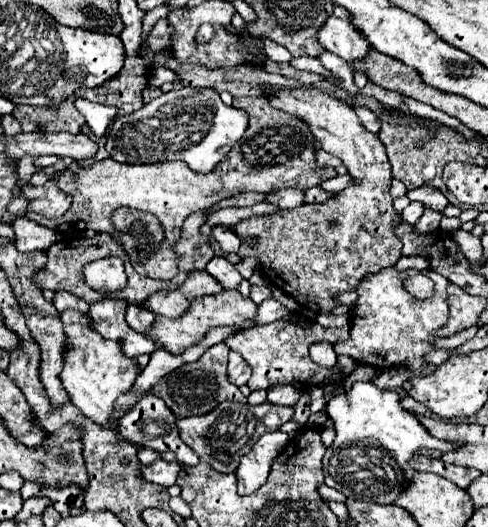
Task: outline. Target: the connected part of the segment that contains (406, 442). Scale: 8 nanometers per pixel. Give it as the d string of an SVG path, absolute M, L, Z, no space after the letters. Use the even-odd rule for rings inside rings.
M357 382L349 394L333 396L327 402L327 414L335 424L335 440L323 456L325 484L337 488L347 498L393 504L397 496L413 482L417 470L411 466L421 448L441 454L461 448L459 444L433 438L415 414L401 406L401 396L393 390L381 390L371 382ZM381 436L395 436L395 452L381 448Z

